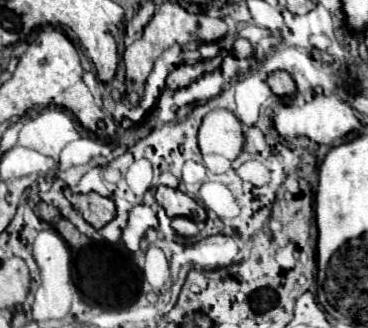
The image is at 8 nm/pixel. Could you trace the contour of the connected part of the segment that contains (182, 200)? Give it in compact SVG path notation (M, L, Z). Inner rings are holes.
M160 185L156 189L156 201L164 207L168 217L188 217L192 221L206 221L206 209L180 189Z

